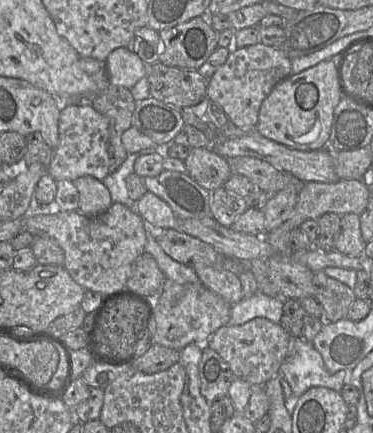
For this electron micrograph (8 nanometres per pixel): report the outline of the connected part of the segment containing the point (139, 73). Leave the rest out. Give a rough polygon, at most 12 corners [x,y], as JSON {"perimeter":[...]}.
{"perimeter":[[126,47],[105,63],[111,84],[131,89],[148,66]]}

